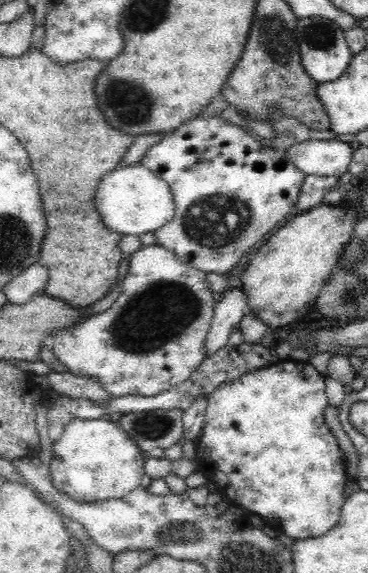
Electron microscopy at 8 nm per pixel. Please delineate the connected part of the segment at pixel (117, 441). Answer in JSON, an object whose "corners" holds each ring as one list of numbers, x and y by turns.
{"corners":[[103,418,73,419,52,449,53,458,48,466,53,486,74,501,90,503,120,499,140,486,145,474,142,450,116,422]]}

